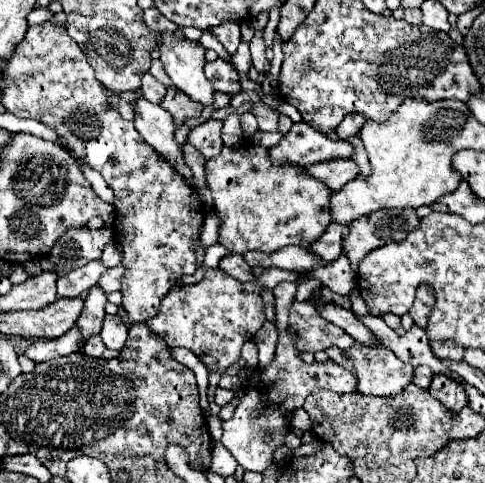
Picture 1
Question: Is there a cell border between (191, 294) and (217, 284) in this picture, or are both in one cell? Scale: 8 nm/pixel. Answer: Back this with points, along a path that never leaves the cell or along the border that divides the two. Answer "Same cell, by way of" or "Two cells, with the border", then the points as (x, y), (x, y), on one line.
Same cell, by way of (204, 286)

